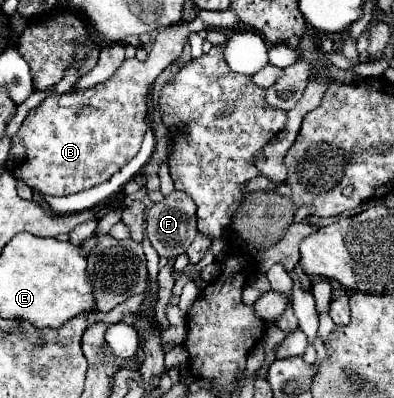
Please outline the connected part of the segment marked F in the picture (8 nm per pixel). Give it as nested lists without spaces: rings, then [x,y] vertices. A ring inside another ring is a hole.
[[[173,191],[147,211],[147,237],[159,257],[179,257],[197,235],[197,205],[183,193]]]

